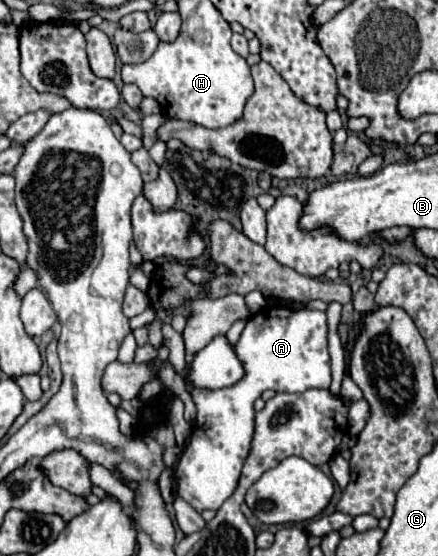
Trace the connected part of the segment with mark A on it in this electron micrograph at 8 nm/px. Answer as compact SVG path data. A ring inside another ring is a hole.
M289 307L261 309L247 321L241 339L237 341L237 355L243 361L247 375L237 385L227 389L191 391L197 405L197 419L193 423L191 443L181 453L181 461L175 469L175 481L177 495L183 497L195 511L217 511L237 489L241 467L249 455L255 431L253 403L263 391L273 389L277 393L301 393L313 387L329 389L331 359L327 335L329 325L325 311L295 311Z

